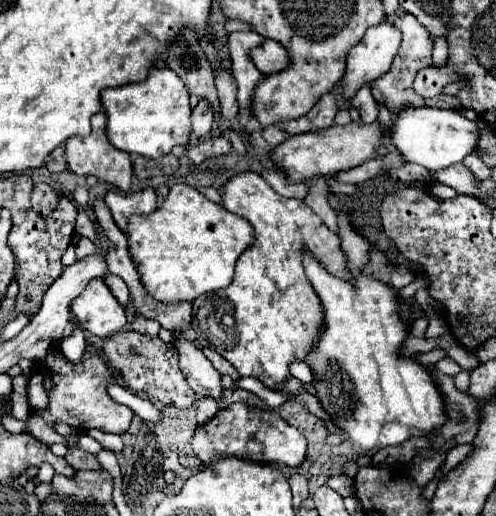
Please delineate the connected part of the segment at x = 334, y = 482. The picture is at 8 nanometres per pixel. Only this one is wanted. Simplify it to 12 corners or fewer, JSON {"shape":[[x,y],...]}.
{"shape":[[347,476],[329,480],[343,498],[353,496],[353,480]]}

